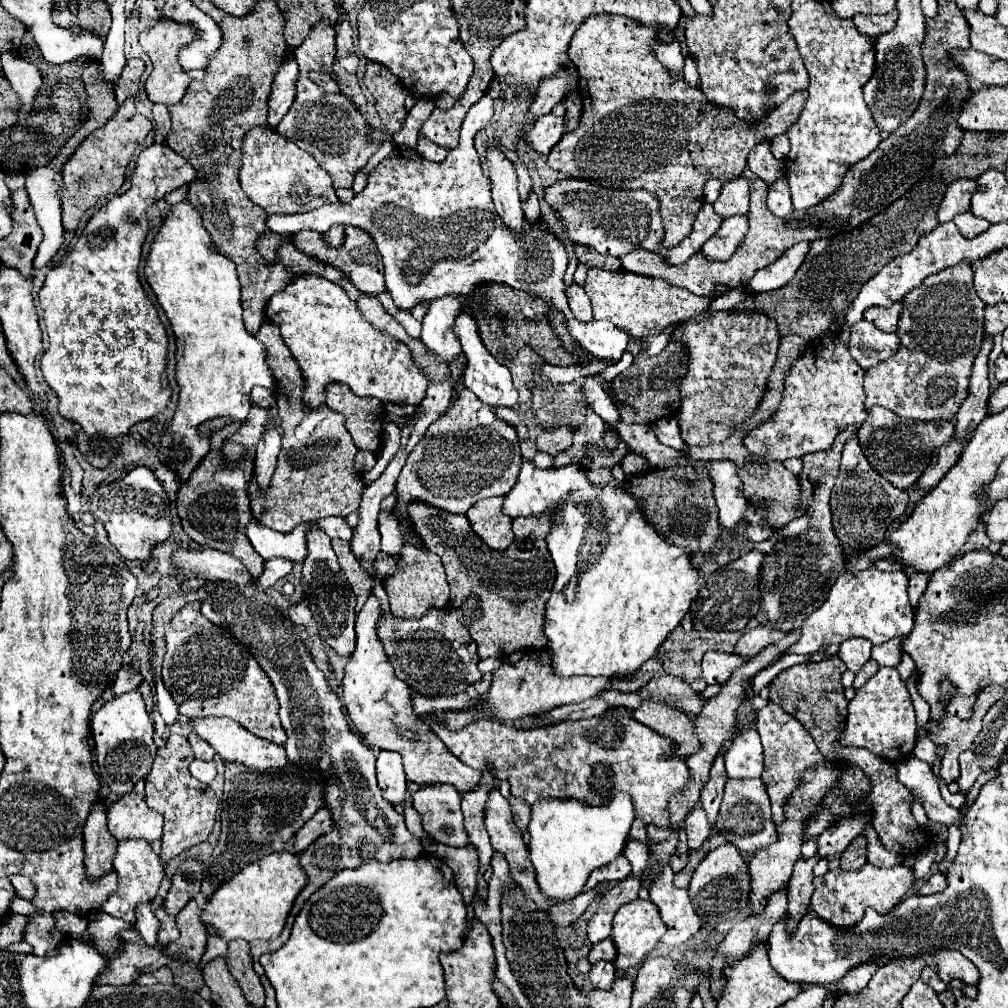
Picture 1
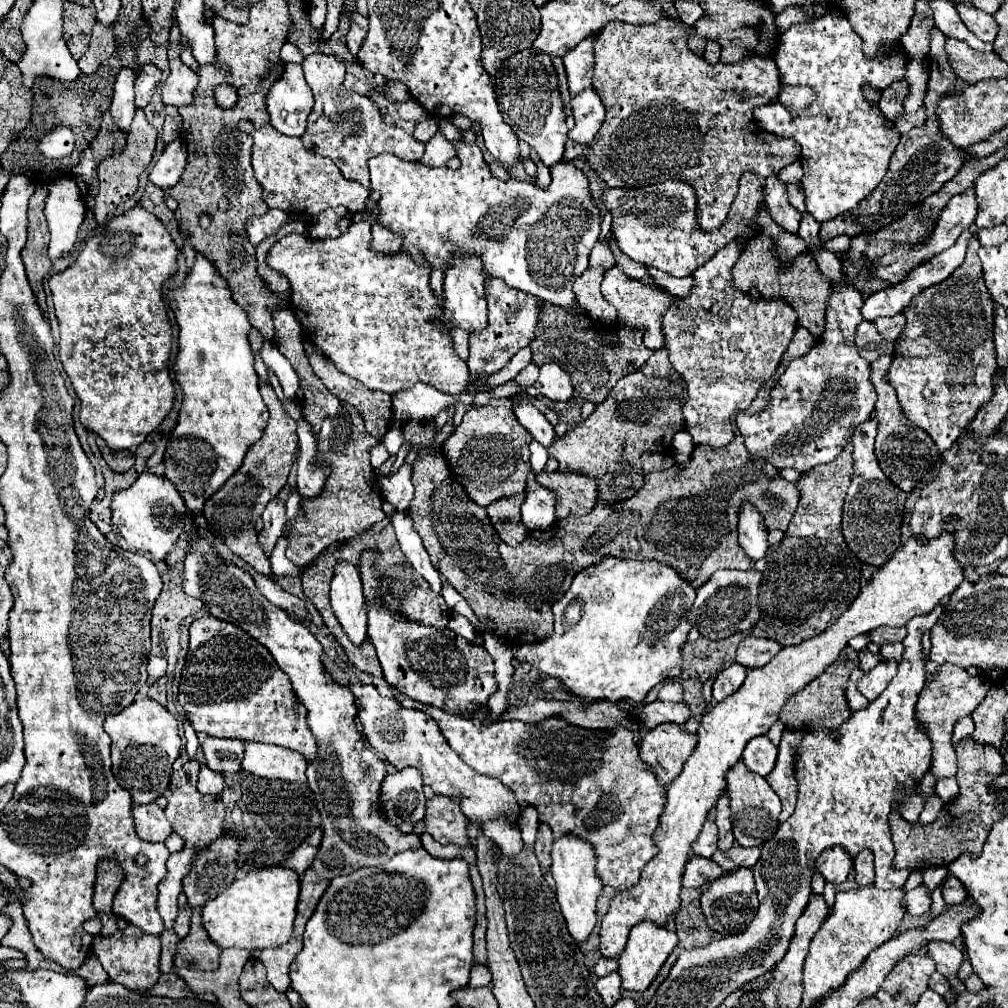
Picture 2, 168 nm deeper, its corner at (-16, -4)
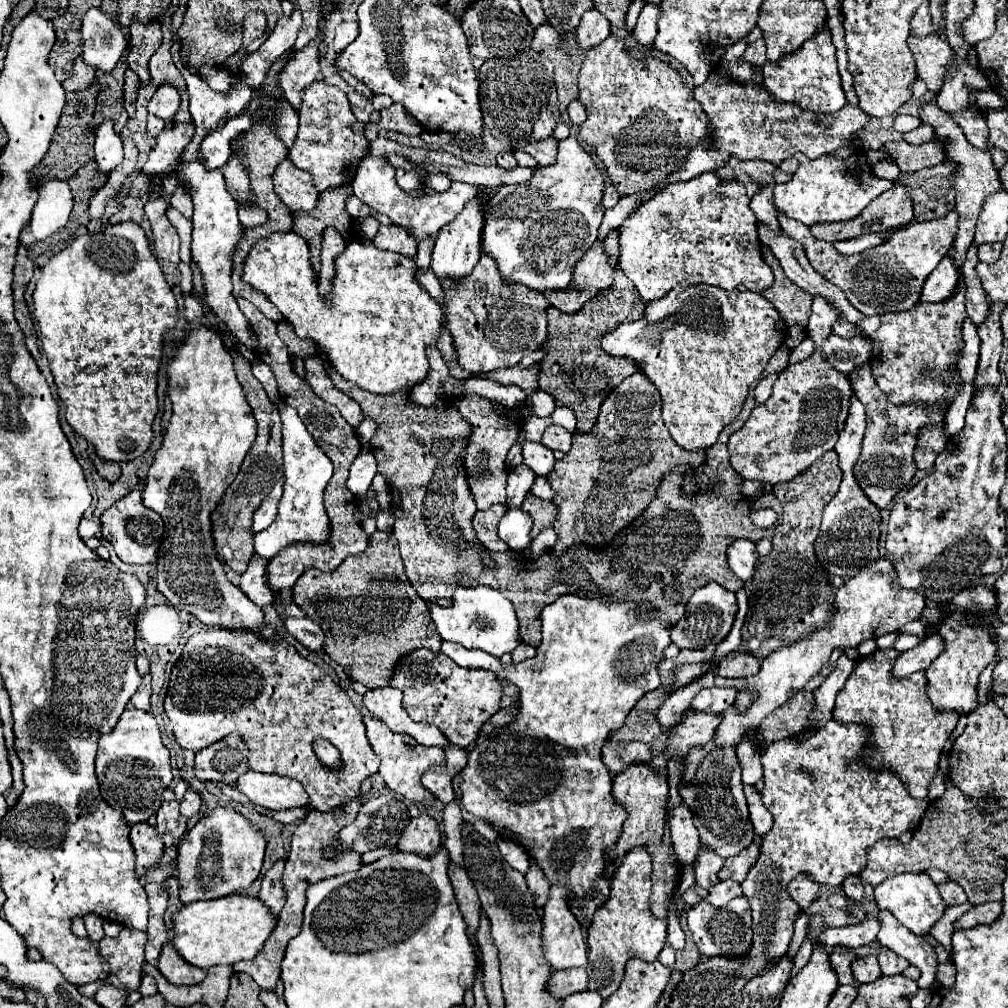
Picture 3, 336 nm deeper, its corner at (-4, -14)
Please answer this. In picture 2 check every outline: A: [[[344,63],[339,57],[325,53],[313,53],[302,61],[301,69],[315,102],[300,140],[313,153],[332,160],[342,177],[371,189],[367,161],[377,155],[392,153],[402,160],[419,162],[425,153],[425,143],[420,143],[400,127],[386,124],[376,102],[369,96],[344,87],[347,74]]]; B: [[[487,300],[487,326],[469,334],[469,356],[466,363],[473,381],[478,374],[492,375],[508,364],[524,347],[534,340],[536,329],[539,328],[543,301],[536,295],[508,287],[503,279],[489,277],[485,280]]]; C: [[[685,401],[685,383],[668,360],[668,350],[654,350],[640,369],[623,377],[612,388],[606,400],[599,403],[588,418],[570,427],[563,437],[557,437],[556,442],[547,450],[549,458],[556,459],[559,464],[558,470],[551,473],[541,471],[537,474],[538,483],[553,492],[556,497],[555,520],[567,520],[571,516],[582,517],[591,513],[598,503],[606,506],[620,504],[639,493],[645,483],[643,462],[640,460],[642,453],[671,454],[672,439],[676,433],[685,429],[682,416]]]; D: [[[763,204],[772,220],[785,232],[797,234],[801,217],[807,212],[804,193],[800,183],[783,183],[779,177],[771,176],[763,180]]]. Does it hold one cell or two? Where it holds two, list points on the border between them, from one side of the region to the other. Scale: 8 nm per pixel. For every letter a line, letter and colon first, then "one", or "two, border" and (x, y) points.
A: one
B: one
C: two, border (557, 470), (576, 472), (591, 477), (596, 482), (596, 500), (598, 502)
D: two, border (787, 186), (787, 201), (801, 214)

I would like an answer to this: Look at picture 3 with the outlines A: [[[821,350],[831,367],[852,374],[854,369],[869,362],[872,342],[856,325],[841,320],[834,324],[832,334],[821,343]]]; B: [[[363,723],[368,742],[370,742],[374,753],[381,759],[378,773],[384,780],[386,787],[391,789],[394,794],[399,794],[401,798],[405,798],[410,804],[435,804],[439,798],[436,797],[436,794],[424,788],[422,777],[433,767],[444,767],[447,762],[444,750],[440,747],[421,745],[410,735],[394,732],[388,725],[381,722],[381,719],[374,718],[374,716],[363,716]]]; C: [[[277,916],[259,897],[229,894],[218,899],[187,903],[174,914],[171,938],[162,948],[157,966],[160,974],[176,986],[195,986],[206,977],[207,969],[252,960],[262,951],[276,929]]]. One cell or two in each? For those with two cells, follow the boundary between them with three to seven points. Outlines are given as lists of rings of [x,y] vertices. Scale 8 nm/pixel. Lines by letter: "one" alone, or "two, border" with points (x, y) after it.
A: two, border (832, 334), (840, 334), (844, 337), (860, 334)
B: one
C: two, border (171, 938), (173, 946), (186, 961), (206, 970)

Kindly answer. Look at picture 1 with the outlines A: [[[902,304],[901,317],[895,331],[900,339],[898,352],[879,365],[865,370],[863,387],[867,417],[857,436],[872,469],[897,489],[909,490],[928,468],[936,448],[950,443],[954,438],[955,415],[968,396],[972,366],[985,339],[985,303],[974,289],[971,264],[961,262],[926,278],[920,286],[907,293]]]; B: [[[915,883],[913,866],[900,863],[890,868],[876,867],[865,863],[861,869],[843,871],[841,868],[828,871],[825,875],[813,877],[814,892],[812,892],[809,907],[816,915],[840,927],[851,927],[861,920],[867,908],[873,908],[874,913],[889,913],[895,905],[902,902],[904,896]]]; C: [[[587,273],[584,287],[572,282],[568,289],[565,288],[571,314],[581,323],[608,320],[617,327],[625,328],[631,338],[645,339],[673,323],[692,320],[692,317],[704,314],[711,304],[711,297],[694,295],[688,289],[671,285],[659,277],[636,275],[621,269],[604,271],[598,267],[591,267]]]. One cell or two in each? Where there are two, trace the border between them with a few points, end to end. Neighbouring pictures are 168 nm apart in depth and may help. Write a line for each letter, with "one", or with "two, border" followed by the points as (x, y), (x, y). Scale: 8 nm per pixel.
A: two, border (866, 411), (872, 406), (879, 405), (906, 418), (919, 420), (946, 418), (953, 421)
B: one
C: two, border (583, 287), (590, 301), (594, 319)

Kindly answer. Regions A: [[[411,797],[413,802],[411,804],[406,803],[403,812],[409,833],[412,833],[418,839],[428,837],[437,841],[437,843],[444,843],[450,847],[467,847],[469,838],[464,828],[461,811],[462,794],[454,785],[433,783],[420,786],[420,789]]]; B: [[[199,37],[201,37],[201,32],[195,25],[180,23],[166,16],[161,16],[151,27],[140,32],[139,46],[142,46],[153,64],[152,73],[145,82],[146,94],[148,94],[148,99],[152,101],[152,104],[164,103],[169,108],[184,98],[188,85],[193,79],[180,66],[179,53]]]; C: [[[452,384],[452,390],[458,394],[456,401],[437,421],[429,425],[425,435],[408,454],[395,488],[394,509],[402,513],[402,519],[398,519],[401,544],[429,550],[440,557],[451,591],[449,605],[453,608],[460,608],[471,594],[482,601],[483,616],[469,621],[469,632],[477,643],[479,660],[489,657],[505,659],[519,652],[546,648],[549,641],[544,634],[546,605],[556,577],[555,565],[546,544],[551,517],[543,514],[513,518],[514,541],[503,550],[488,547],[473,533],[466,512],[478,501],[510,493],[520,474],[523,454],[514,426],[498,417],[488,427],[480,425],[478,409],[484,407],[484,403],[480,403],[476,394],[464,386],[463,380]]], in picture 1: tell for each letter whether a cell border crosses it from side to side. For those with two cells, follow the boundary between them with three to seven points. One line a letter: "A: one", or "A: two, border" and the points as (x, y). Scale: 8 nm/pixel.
A: two, border (411, 804), (419, 815), (421, 827), (427, 836)
B: one
C: two, border (464, 515), (441, 511), (419, 501), (413, 502), (407, 508), (407, 512), (426, 549)

